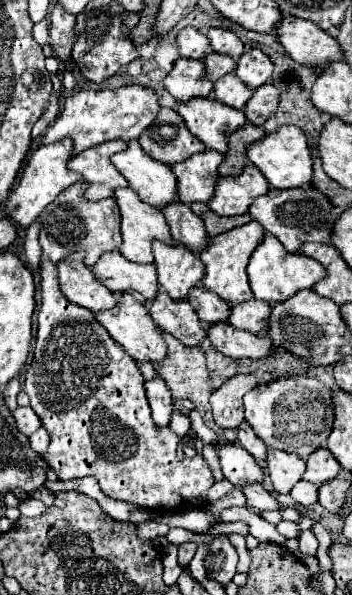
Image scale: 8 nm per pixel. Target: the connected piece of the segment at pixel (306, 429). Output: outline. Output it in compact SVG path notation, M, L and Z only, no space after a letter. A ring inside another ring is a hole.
M282 377L266 385L258 385L256 389L244 395L246 421L252 425L258 437L272 447L288 453L296 453L306 459L310 453L326 445L326 439L334 425L334 389L326 387L322 381L314 377Z

